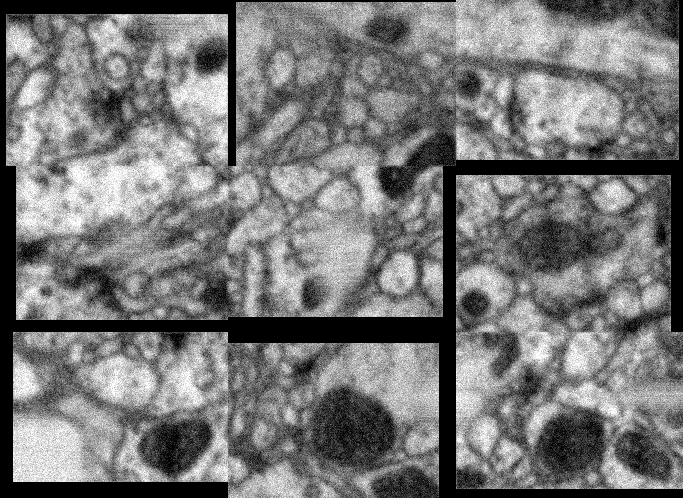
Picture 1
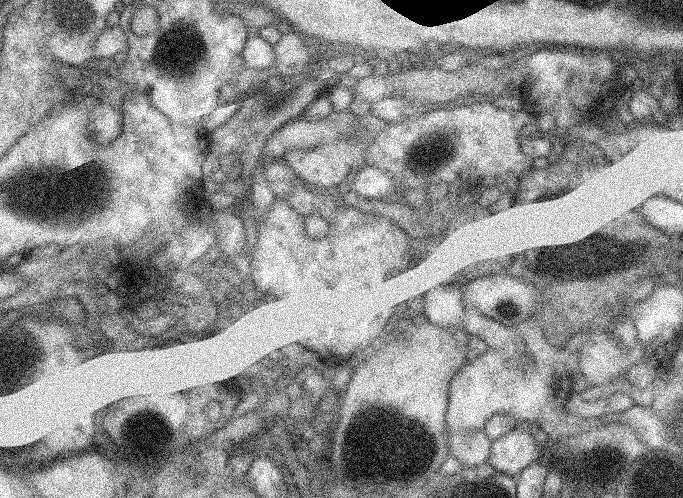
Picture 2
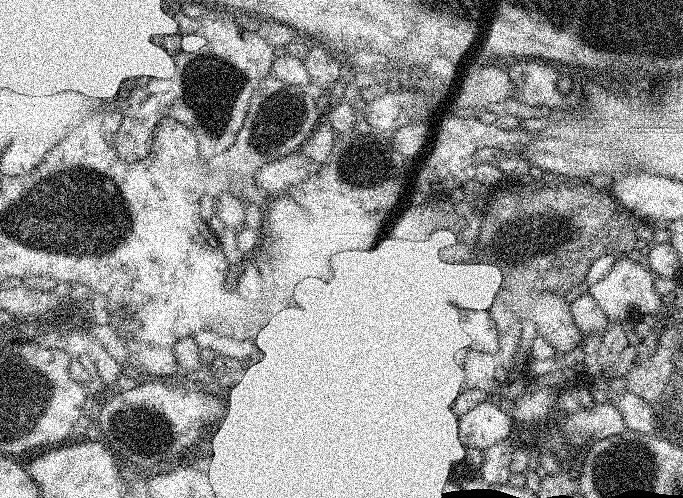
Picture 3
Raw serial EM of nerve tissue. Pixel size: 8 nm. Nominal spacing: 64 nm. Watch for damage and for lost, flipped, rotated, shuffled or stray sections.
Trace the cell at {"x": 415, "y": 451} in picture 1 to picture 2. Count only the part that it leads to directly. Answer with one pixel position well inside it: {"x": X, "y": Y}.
{"x": 472, "y": 448}

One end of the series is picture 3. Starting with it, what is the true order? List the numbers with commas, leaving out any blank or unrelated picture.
3, 2, 1

